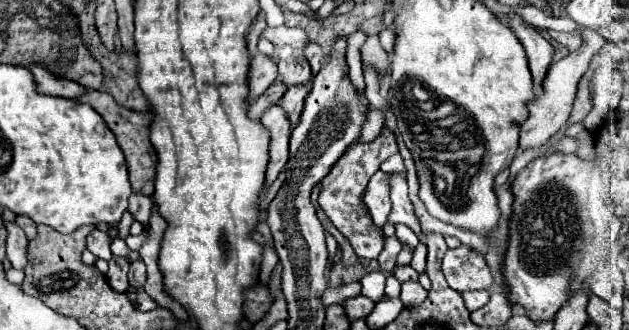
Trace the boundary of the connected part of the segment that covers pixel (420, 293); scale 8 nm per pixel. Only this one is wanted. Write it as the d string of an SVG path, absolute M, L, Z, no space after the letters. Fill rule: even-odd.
M405 282L401 288L401 300L409 306L419 306L427 298L427 290L419 282Z

